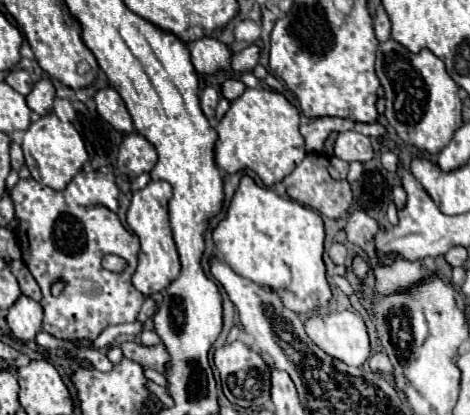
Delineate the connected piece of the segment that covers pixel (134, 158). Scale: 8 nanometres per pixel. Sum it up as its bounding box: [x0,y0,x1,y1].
[118,133,156,179]

